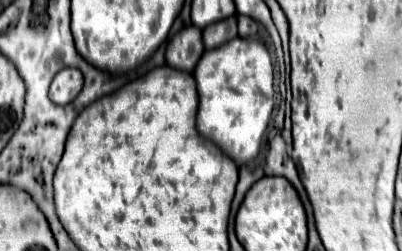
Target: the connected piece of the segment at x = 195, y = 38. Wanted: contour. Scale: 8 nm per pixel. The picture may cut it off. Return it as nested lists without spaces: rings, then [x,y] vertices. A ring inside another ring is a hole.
[[[190,25],[168,41],[166,63],[180,71],[194,71],[202,53],[204,53],[202,29],[198,29],[196,25]]]

